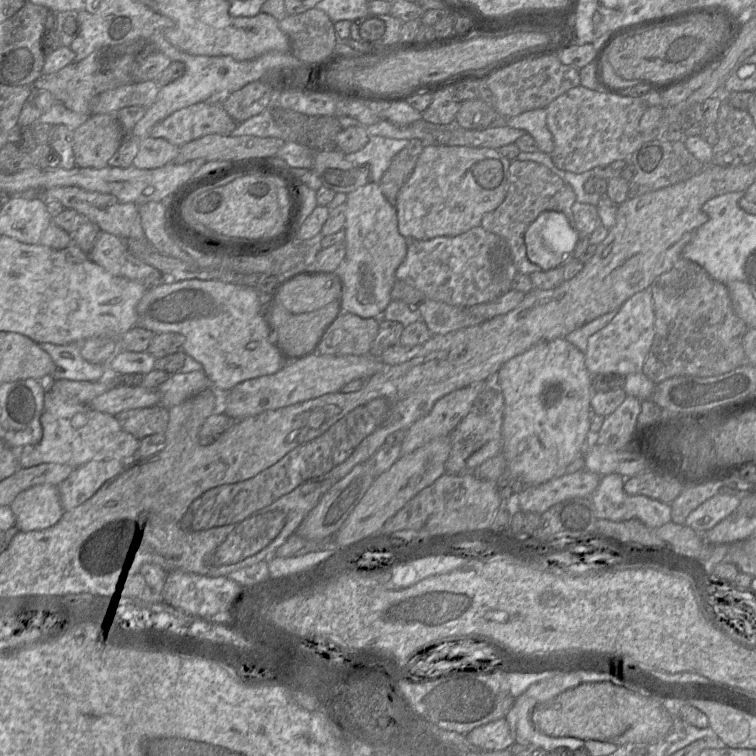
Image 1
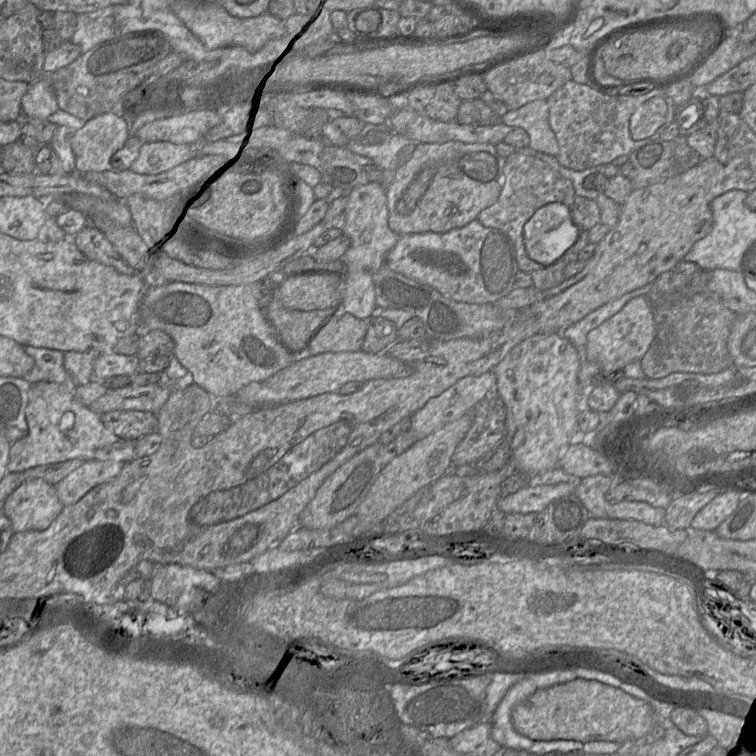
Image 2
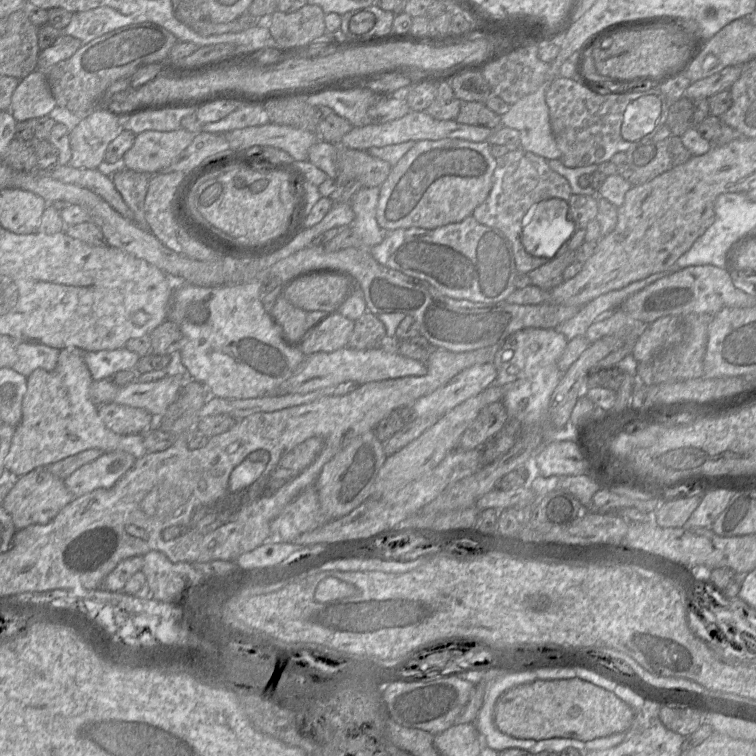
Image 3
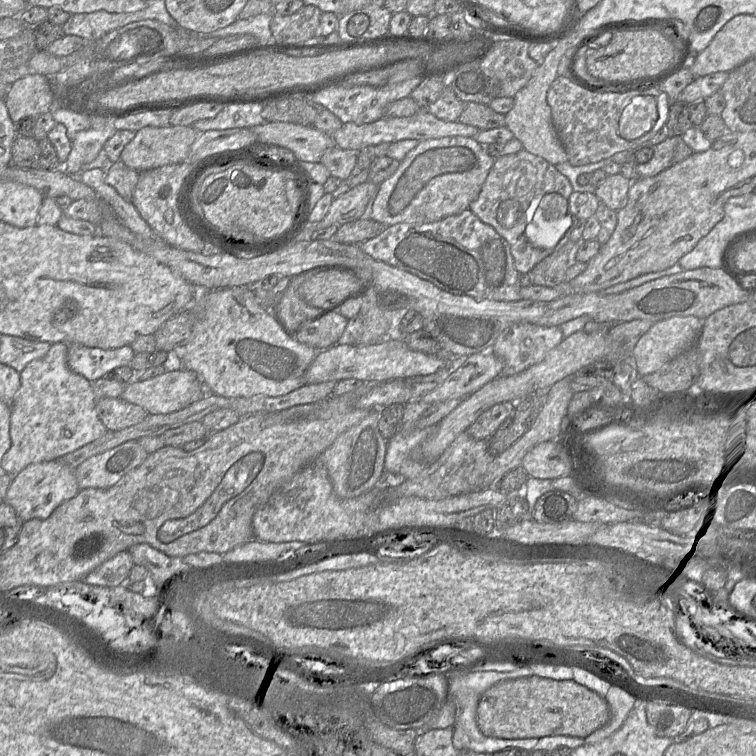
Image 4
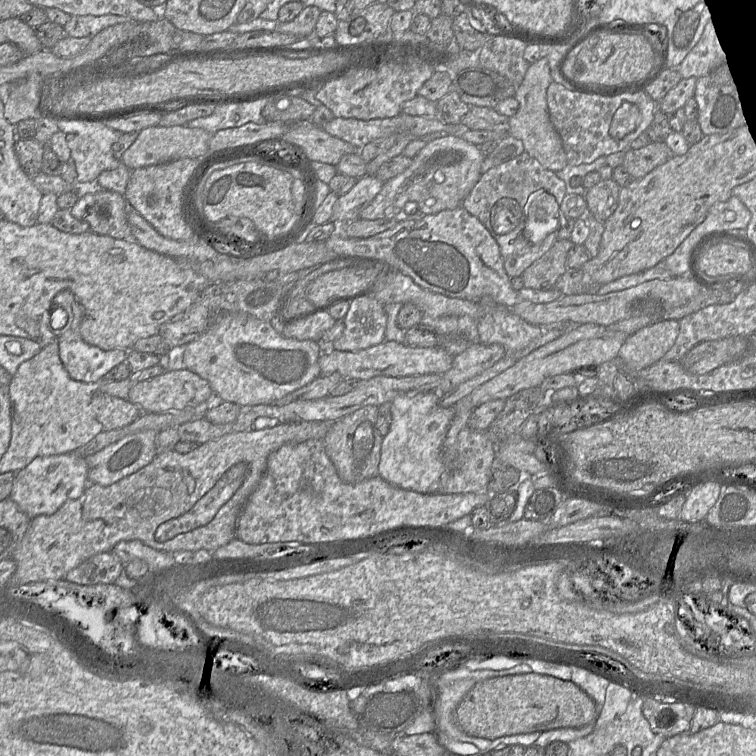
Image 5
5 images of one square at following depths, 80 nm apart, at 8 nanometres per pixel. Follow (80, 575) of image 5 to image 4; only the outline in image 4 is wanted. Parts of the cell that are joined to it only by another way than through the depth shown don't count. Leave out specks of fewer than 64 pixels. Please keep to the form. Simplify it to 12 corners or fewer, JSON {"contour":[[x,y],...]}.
{"contour":[[122,551],[92,570],[82,580],[89,585],[116,587],[134,563]]}

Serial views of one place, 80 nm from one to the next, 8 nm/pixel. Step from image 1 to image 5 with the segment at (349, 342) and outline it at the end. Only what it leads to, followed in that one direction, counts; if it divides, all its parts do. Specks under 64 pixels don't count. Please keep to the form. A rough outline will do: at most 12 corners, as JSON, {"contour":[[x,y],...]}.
{"contour":[[330,311],[311,313],[284,326],[284,335],[321,340],[338,321]]}

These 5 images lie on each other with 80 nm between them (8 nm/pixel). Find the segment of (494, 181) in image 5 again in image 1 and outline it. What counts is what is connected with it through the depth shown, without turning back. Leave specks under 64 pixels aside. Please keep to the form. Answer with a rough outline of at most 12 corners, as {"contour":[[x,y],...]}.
{"contour":[[511,160],[503,202],[481,226],[503,238],[519,273],[542,271],[525,232],[544,211],[573,219],[577,196],[544,164]]}

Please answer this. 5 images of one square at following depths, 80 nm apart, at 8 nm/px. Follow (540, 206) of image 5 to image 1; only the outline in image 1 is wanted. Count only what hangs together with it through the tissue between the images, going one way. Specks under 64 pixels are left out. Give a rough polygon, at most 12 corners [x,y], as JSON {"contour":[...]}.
{"contour":[[544,211],[525,232],[527,256],[554,269],[580,237],[571,217]]}

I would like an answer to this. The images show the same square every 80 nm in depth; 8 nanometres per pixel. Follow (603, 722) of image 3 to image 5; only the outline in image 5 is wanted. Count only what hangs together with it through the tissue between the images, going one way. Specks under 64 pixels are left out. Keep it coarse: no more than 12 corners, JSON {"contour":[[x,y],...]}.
{"contour":[[479,681],[457,706],[473,737],[583,727],[595,702],[571,681]]}

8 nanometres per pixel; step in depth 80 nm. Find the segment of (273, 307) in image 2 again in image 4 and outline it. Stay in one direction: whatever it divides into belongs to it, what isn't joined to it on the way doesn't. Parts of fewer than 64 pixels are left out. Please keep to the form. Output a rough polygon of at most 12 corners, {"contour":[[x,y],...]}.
{"contour":[[305,275],[291,277],[276,304],[279,318],[293,336],[305,322],[323,316],[322,308],[299,296]]}

